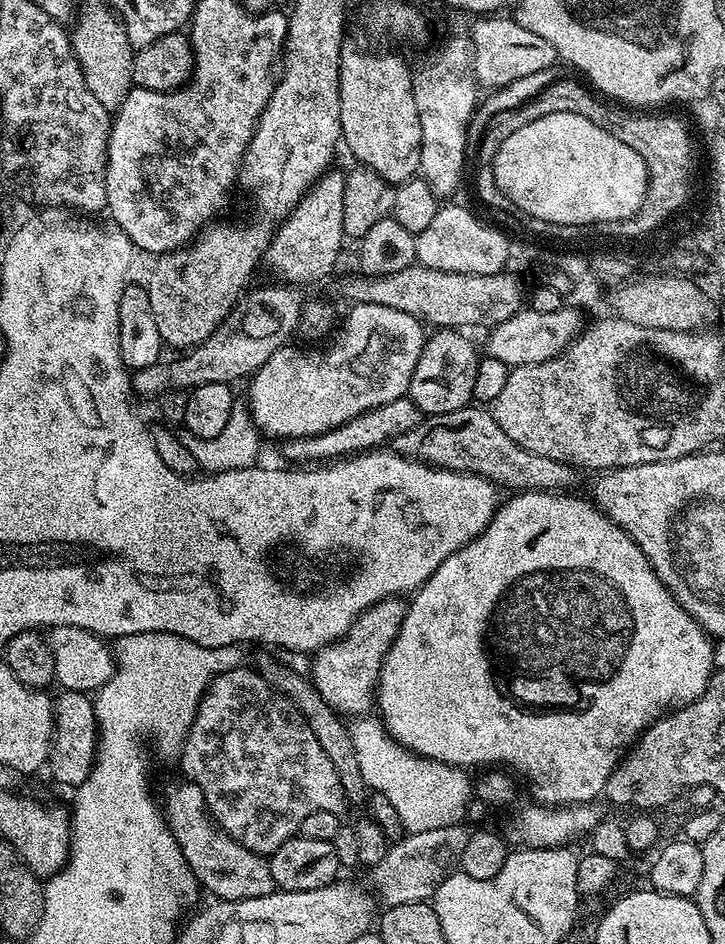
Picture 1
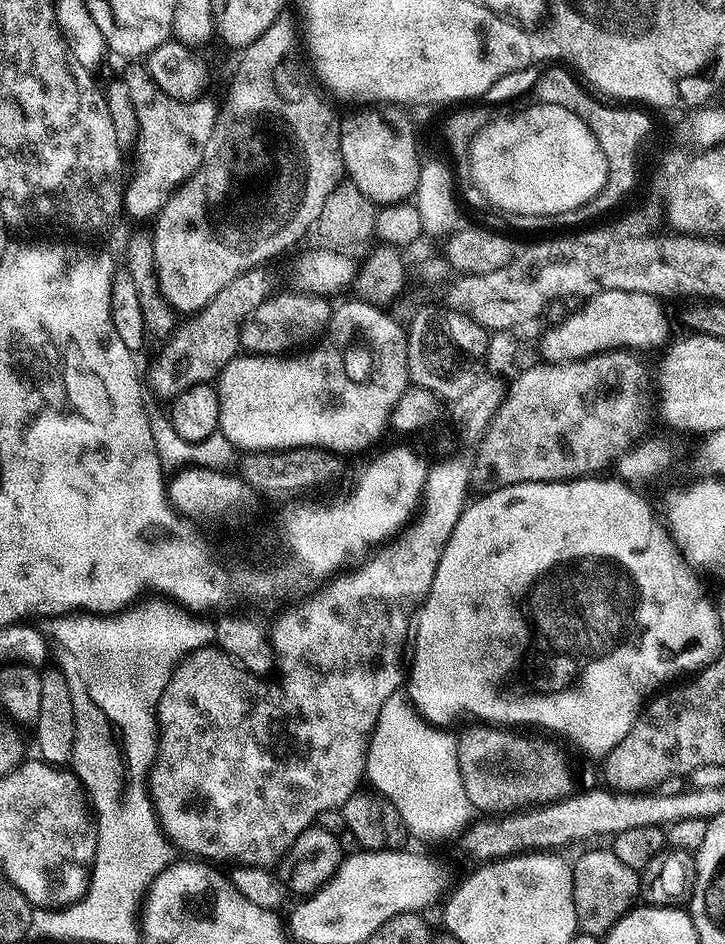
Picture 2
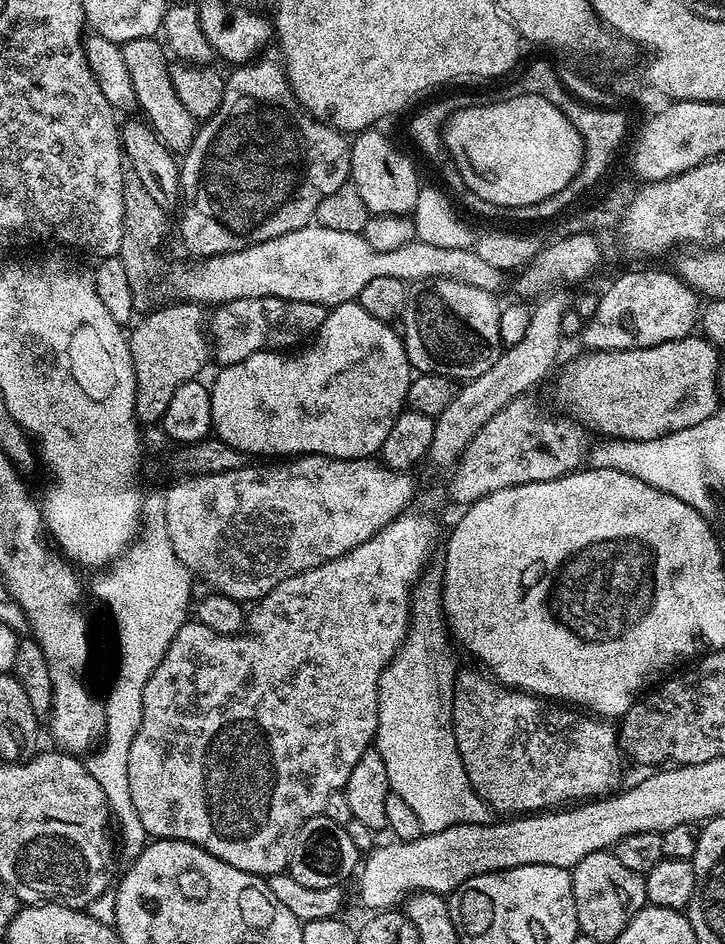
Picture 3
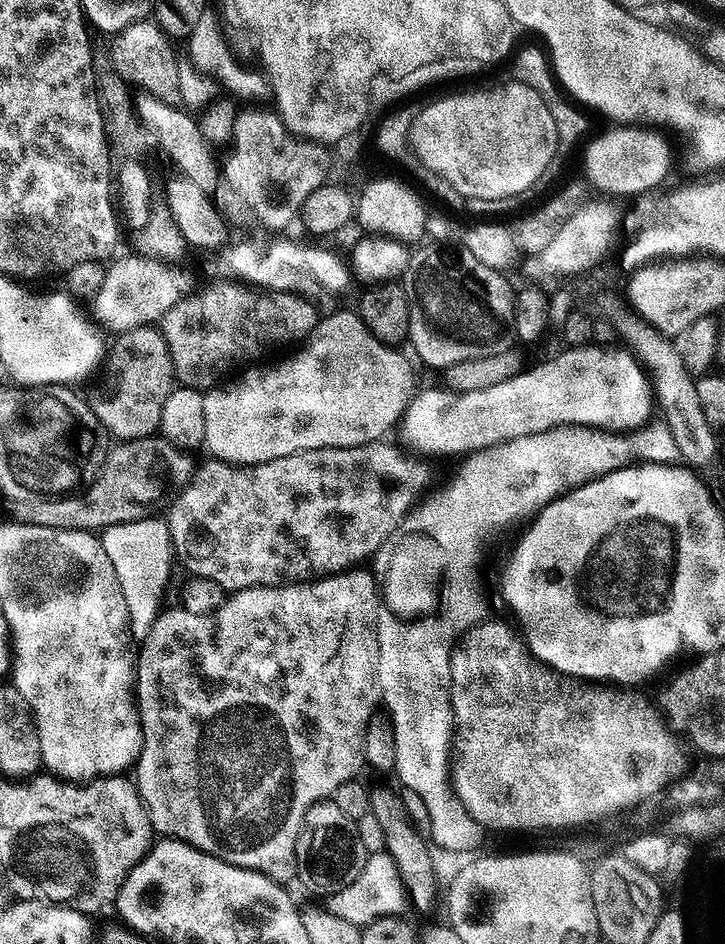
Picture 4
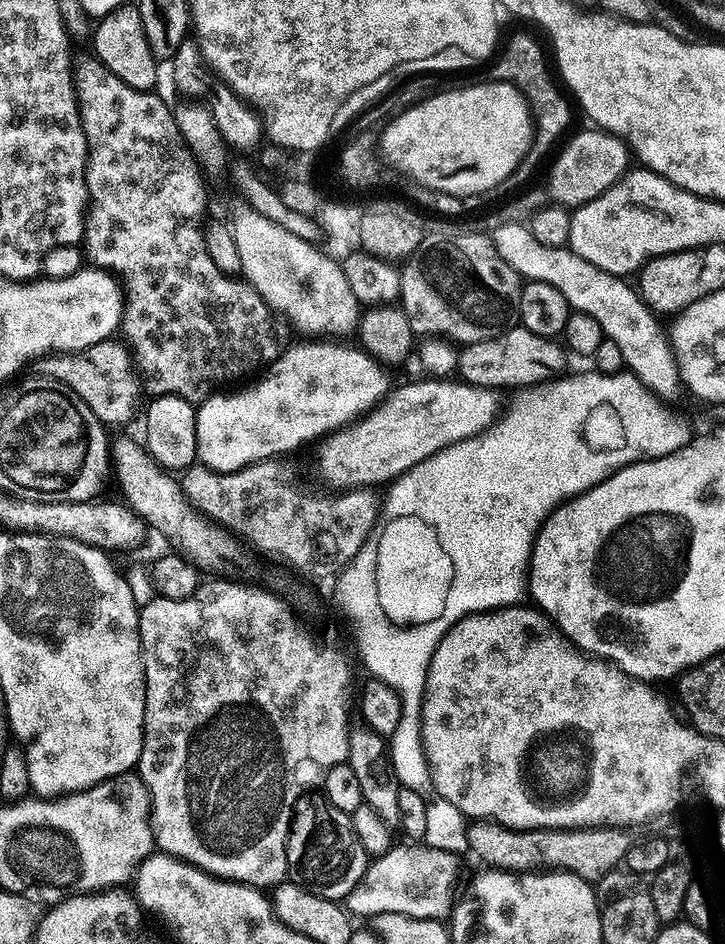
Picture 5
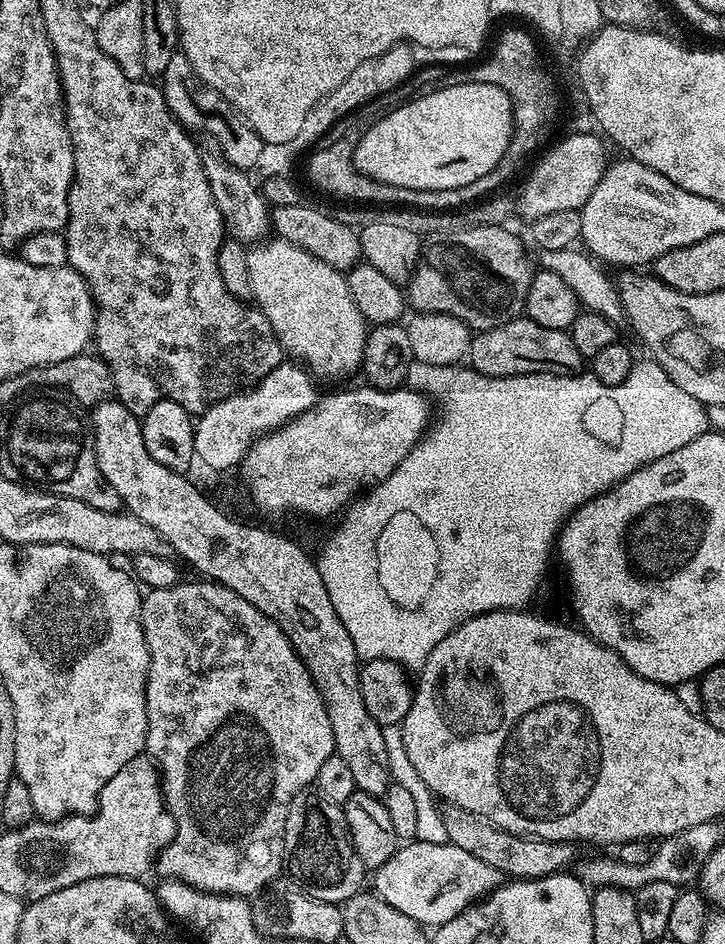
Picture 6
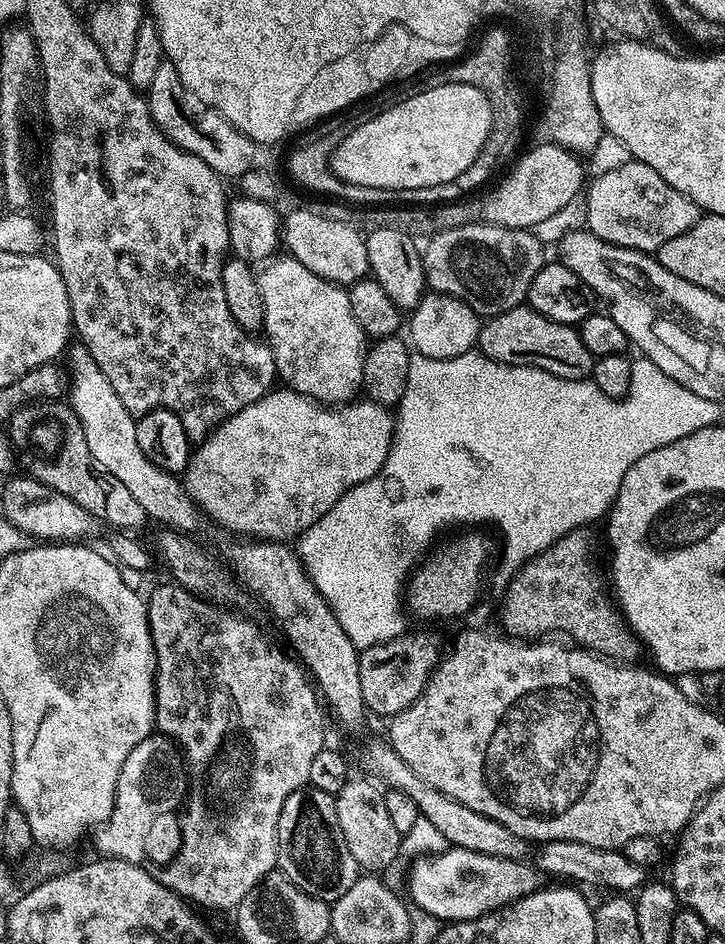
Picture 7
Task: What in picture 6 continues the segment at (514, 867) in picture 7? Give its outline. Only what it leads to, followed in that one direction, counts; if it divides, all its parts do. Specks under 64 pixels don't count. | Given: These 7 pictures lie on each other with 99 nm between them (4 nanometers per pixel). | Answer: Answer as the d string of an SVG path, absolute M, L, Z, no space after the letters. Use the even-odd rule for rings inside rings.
M420 840L401 845L388 862L375 869L373 876L376 895L430 928L450 922L450 918L465 912L506 880L504 873L486 866L482 858L474 858L474 854L466 854L458 846Z

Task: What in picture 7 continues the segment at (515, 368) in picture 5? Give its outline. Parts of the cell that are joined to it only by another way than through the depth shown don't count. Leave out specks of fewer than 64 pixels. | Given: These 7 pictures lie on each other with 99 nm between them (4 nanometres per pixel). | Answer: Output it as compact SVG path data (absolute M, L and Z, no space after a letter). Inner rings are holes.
M529 306L511 308L509 312L485 319L480 325L478 348L491 360L497 360L503 364L527 364L530 368L541 368L558 378L586 380L592 375L594 357L586 348L579 331L573 325L549 320Z

